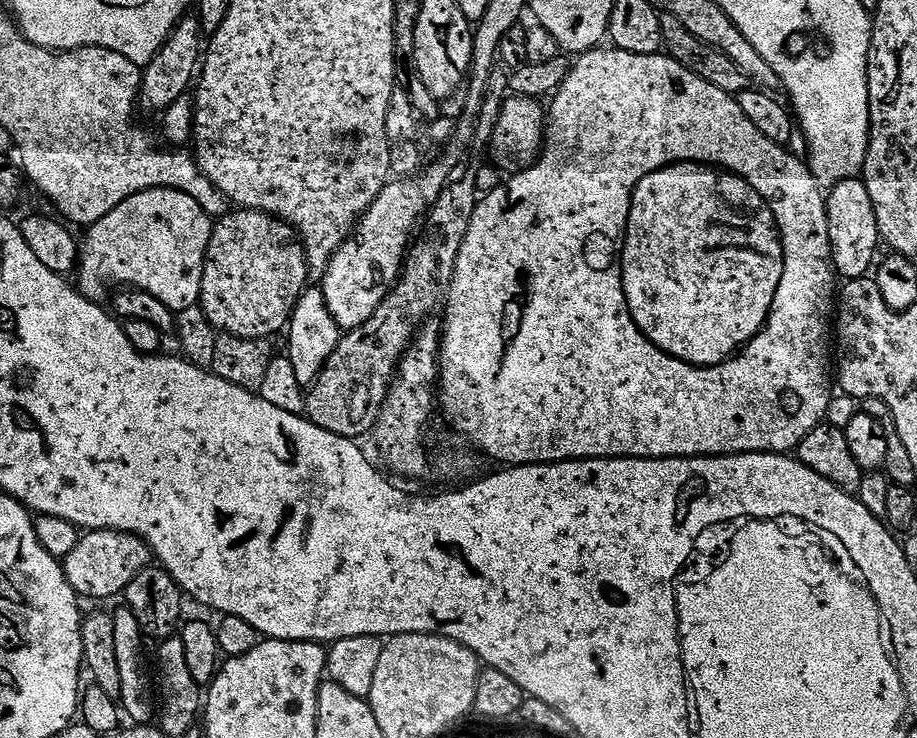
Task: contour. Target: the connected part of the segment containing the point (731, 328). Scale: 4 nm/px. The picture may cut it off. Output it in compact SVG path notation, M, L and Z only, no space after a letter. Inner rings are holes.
M695 162L690 164L672 164L669 168L663 168L659 174L646 174L646 178L642 178L642 182L638 182L638 186L632 195L632 205L630 206L630 218L628 219L628 234L624 242L624 251L622 253L622 275L624 278L624 297L628 303L627 309L629 316L632 317L632 323L648 337L648 340L656 345L666 356L671 356L674 360L683 360L689 366L712 366L708 364L723 365L725 361L733 355L731 354L735 348L743 349L745 345L756 339L760 335L765 324L768 323L768 316L772 312L772 303L774 298L772 292L776 292L776 280L780 280L780 248L776 248L776 236L772 236L772 220L768 220L768 212L764 212L764 204L748 204L748 200L756 200L756 196L752 196L752 192L748 192L748 188L744 188L744 184L740 184L740 180L728 180L728 176L712 176L712 172L705 170L704 165ZM744 311L745 316L728 316L731 312Z

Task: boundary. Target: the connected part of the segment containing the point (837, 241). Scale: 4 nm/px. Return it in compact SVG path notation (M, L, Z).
M863 179L842 180L827 193L828 237L832 243L832 263L835 271L844 275L845 281L867 277L872 271L876 247L881 247L882 237L876 221L876 208Z

